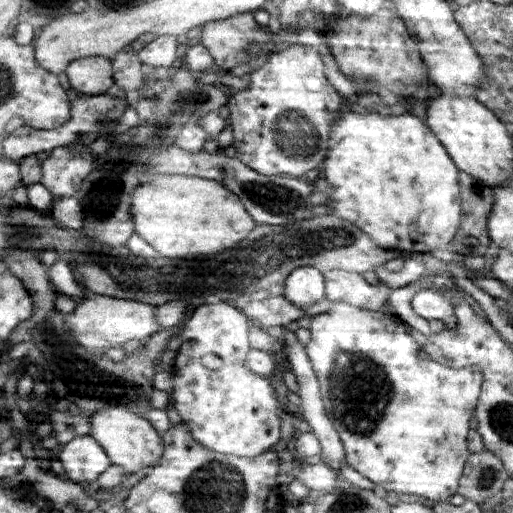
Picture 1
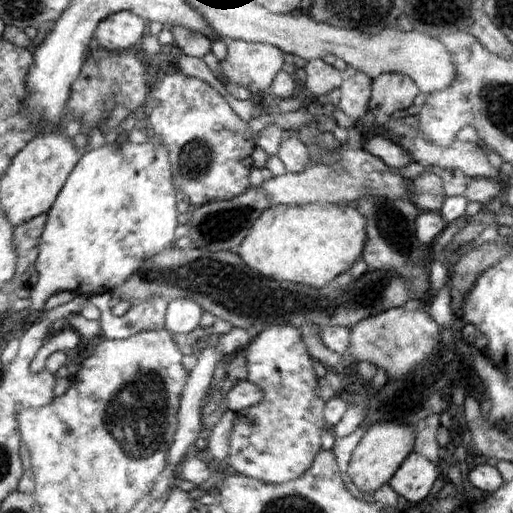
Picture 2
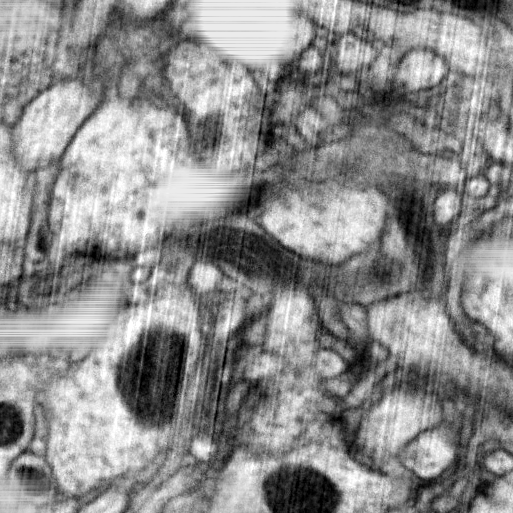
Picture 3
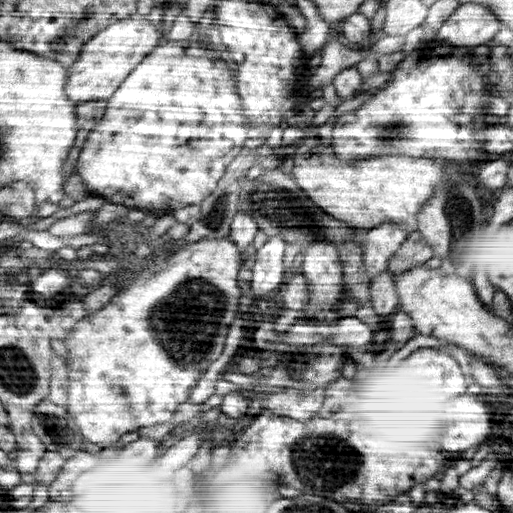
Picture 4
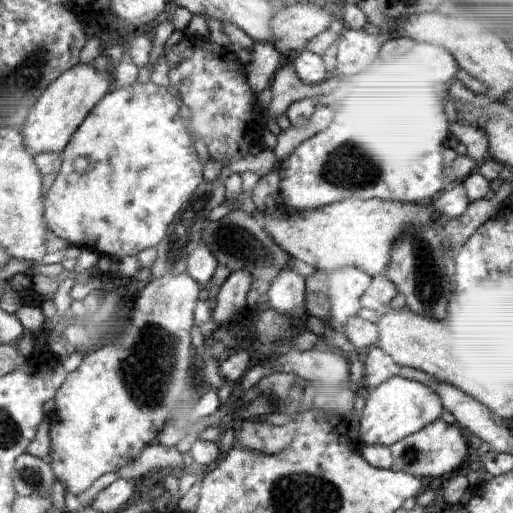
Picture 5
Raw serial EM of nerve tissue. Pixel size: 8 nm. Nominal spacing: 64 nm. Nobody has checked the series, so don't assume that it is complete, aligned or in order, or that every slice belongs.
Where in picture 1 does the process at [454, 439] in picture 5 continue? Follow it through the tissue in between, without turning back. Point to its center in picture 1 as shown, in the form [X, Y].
[83, 460]

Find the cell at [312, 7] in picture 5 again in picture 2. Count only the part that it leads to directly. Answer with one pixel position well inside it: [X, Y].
[253, 66]

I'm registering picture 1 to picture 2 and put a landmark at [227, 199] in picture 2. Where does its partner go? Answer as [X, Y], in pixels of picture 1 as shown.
[265, 174]

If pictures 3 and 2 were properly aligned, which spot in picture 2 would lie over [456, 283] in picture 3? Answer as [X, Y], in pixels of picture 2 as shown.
[444, 291]

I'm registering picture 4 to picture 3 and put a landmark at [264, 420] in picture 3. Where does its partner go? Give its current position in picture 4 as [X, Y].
[293, 384]

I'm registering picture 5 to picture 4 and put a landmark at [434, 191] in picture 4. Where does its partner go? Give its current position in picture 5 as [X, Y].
[392, 223]

